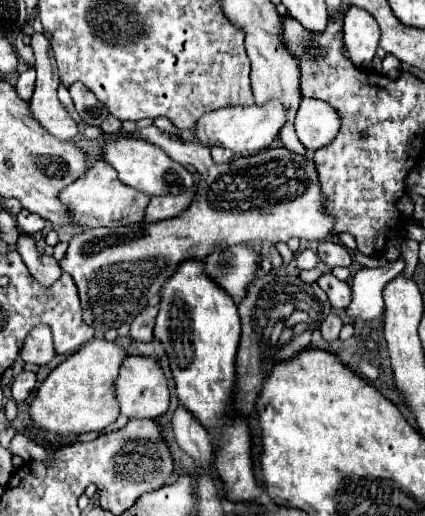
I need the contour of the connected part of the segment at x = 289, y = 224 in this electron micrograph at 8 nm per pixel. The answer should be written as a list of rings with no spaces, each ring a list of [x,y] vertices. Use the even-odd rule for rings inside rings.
[[[175,136],[175,146],[169,146],[169,154],[177,162],[189,162],[199,174],[199,190],[195,204],[181,216],[161,220],[161,222],[139,222],[131,226],[117,228],[93,228],[83,230],[73,236],[65,258],[59,262],[63,272],[69,272],[79,288],[83,318],[97,332],[109,328],[119,328],[125,322],[133,322],[135,316],[147,306],[149,298],[155,296],[167,278],[175,274],[177,266],[185,260],[203,260],[215,244],[253,244],[253,242],[287,242],[297,236],[303,240],[325,240],[333,232],[333,216],[327,212],[327,198],[321,192],[317,170],[313,158],[303,158],[303,154],[291,154],[283,146],[267,148],[253,156],[241,156],[227,164],[215,164],[209,148],[187,142]]]

